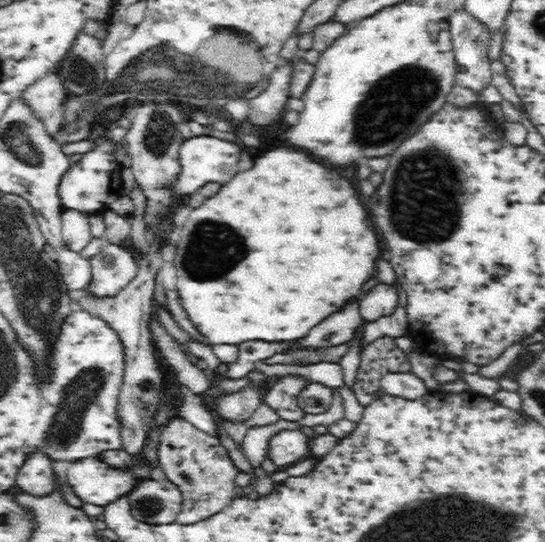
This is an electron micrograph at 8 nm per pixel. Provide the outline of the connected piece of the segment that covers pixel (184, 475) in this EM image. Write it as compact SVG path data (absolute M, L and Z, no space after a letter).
M173 418L161 427L157 456L166 478L181 489L183 504L176 518L181 525L195 524L221 512L239 496L235 493L235 476L240 470L228 450L217 436L197 429L184 419Z

